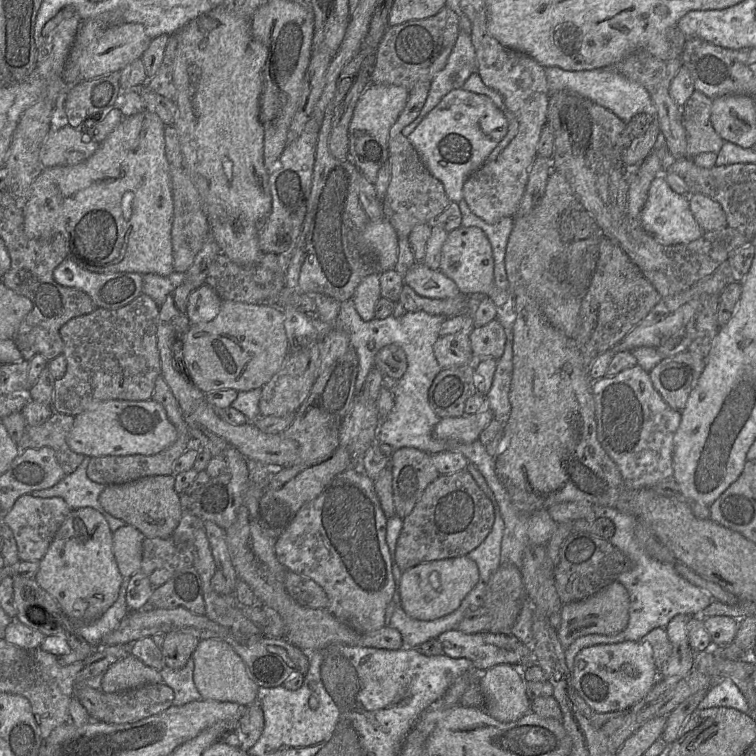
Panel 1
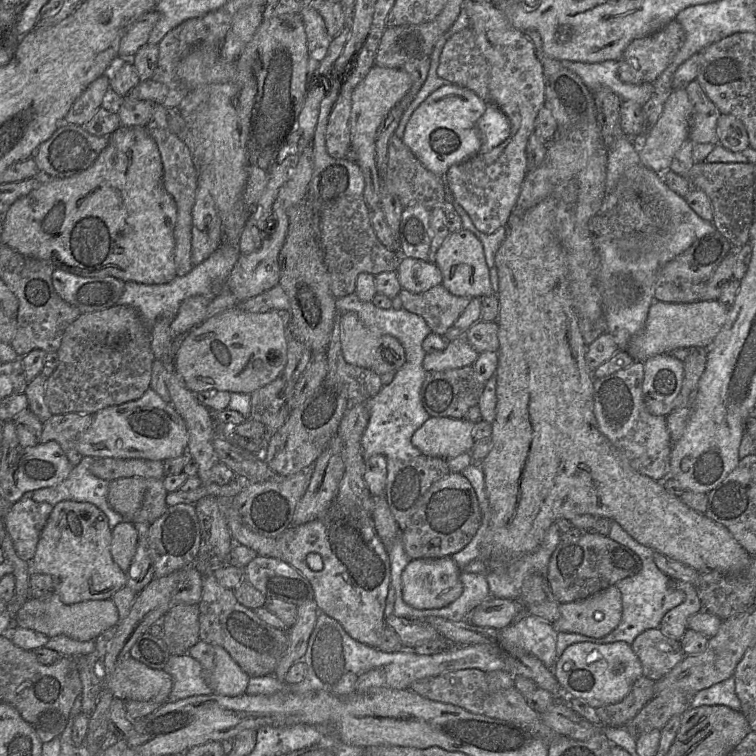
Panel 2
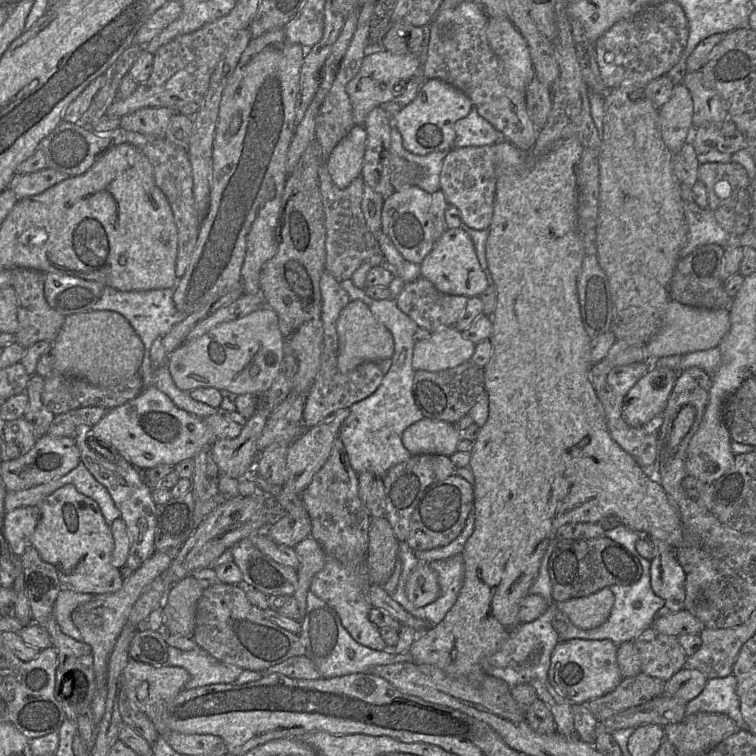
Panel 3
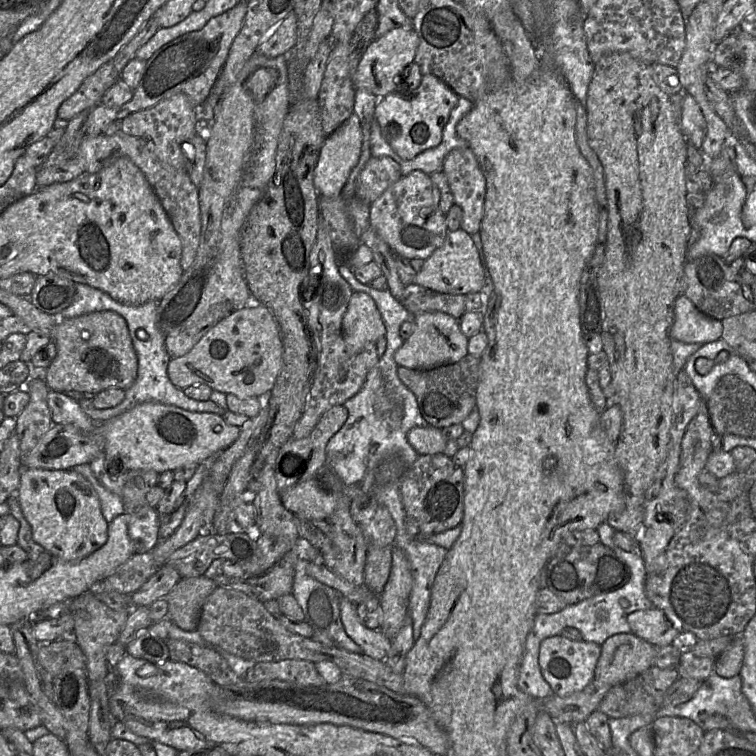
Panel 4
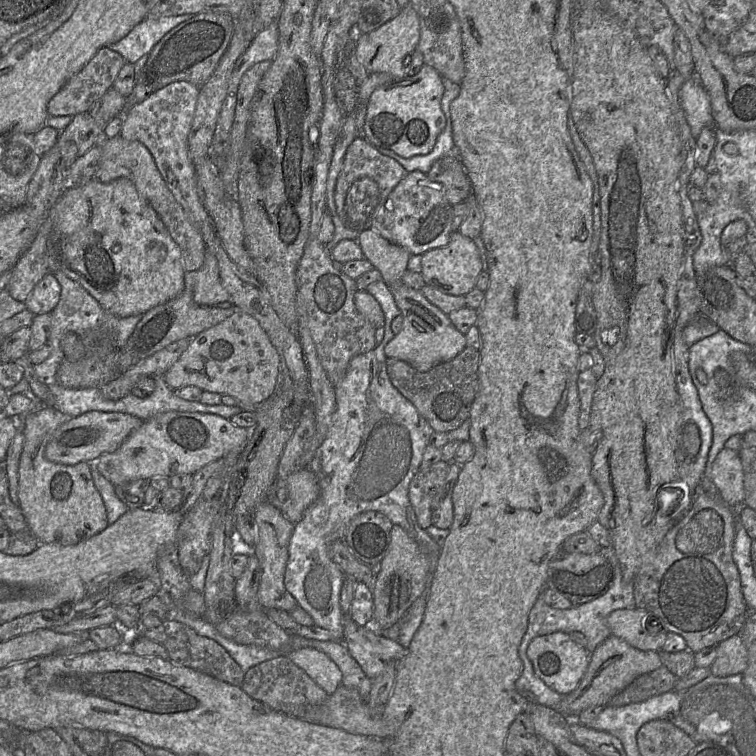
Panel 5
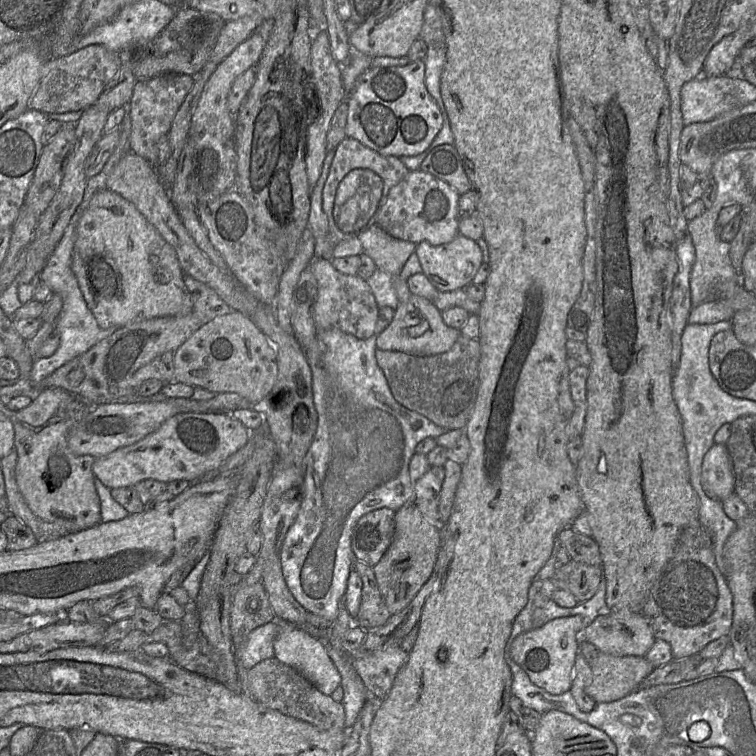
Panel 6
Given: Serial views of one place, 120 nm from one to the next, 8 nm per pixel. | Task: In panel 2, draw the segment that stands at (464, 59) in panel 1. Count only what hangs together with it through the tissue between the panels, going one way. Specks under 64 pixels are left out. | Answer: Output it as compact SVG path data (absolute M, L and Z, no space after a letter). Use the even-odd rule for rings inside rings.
M447 33L441 37L437 43L435 44L435 47L432 51L432 56L429 56L430 60L430 67L428 71L428 76L422 85L421 89L418 91L418 93L414 96L408 107L404 110L403 115L401 116L401 119L399 121L399 124L394 132L394 134L402 139L405 131L406 124L409 121L410 116L414 112L414 110L436 89L441 87L442 85L445 85L447 82L446 80L440 78L437 74L437 68L439 65L439 57L441 54L441 51L443 49L443 46L445 44L445 41L447 40Z

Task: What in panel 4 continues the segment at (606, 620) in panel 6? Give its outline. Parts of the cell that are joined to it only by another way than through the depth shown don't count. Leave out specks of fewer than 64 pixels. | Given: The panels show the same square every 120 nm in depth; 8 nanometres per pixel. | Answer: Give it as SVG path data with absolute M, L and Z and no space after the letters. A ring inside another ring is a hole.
M657 608L637 610L627 616L631 633L656 647L671 645L680 633L666 614Z

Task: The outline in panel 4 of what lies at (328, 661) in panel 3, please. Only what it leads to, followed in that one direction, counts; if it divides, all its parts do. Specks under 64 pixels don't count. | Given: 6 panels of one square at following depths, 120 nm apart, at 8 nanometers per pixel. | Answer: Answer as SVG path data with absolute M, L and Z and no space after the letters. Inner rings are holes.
M295 570L292 594L300 605L304 621L312 628L311 638L327 646L334 646L353 653L362 653L357 645L346 633L341 622L340 599L341 595L333 588L317 581L304 572Z

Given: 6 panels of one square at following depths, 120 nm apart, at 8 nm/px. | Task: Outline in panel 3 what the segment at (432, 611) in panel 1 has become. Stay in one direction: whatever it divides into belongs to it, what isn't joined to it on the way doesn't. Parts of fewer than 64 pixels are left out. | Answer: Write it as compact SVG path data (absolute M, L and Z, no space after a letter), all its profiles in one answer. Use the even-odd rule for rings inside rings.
M418 561L408 576L405 592L408 600L417 608L426 606L438 598L438 575L429 563Z

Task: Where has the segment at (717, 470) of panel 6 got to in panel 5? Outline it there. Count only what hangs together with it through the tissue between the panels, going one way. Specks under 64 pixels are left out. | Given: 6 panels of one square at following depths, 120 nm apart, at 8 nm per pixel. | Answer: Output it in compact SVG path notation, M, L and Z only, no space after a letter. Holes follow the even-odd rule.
M723 448L712 463L710 479L726 504L732 508L744 505L743 470L738 452Z

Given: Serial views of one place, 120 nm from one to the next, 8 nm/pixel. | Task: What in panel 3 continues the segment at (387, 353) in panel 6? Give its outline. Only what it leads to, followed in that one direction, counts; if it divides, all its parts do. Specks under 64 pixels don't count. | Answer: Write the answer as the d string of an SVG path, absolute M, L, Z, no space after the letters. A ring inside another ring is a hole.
M471 360L441 371L417 370L413 379L413 397L425 418L453 424L467 415L478 401L478 396L485 391L484 382L484 369Z

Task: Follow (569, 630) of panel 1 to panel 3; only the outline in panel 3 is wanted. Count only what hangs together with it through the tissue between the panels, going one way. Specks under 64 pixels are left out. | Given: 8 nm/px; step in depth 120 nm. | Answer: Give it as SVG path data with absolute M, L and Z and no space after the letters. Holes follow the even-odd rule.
M609 587L586 597L558 602L558 611L565 614L571 623L584 630L601 626L609 618L615 596Z

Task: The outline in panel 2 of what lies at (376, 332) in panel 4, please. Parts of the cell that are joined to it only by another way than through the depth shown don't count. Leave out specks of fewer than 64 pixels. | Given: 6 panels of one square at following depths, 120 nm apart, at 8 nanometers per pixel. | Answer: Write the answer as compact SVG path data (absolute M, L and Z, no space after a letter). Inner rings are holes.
M355 312L341 315L341 350L349 364L370 369L379 375L396 372L405 363L405 351L391 335L372 332Z

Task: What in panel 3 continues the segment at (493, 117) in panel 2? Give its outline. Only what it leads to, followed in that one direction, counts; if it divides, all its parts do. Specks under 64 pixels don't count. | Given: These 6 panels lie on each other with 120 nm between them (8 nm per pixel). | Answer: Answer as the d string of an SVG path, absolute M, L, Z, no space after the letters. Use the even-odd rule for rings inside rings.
M474 107L466 117L454 123L454 131L452 148L486 146L504 140L503 134L481 117Z

